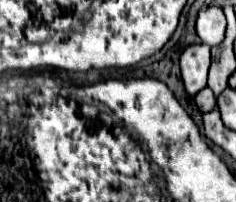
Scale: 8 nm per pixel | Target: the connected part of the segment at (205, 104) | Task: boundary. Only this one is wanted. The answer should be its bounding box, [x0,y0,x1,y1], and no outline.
[196,88,216,112]

